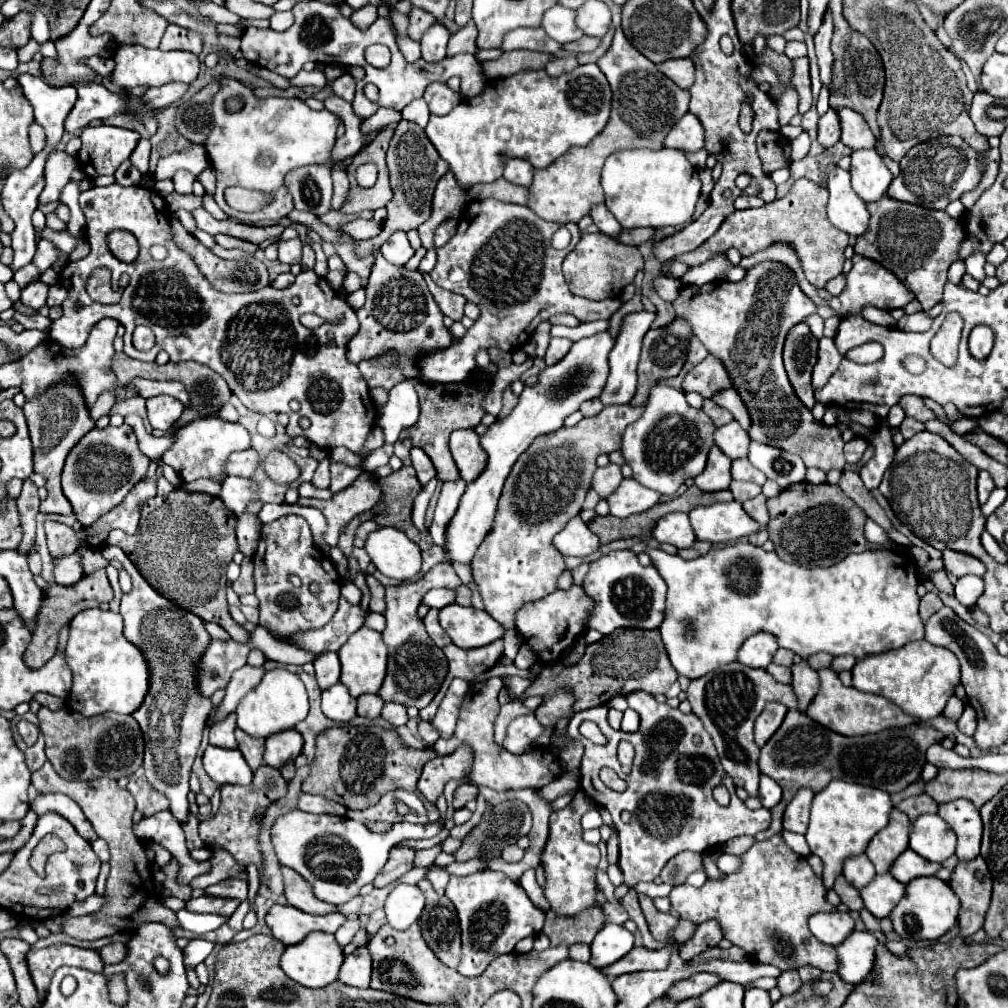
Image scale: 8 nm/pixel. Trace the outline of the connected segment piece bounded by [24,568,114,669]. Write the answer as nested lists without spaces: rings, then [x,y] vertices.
[[[98,568],[92,574],[84,576],[72,586],[62,586],[62,584],[48,584],[48,588],[42,592],[42,610],[38,612],[36,618],[36,628],[32,630],[32,640],[24,652],[24,662],[30,669],[41,668],[56,652],[58,646],[58,630],[66,626],[80,610],[86,608],[96,608],[102,602],[110,602],[114,598],[112,586],[106,576],[106,568]]]

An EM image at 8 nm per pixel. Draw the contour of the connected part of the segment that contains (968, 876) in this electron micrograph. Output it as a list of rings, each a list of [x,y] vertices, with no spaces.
[[[978,856],[970,862],[958,862],[950,886],[960,898],[960,912],[958,912],[960,938],[968,938],[978,928],[982,928],[984,914],[990,904],[992,878],[984,858]]]

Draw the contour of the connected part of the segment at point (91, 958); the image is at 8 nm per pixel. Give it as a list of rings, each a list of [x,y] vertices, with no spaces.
[[[50,946],[40,950],[30,950],[28,954],[28,968],[40,998],[46,998],[46,990],[50,986],[52,974],[60,966],[73,966],[100,972],[104,968],[102,958],[96,950],[84,950],[76,946]]]

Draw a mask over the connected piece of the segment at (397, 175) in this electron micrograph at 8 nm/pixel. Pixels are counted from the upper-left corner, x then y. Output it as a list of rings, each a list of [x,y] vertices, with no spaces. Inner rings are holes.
[[[410,120],[398,122],[386,160],[388,160],[388,170],[390,170],[390,184],[394,190],[394,198],[386,204],[390,218],[382,224],[382,232],[376,238],[358,242],[356,252],[360,256],[368,256],[370,252],[374,254],[396,230],[408,232],[412,228],[418,228],[422,222],[426,222],[430,218],[432,194],[434,194],[436,182],[448,172],[446,162],[438,158],[438,152],[434,150],[434,146],[430,146],[430,140],[426,138],[424,130],[416,122],[410,122]]]

